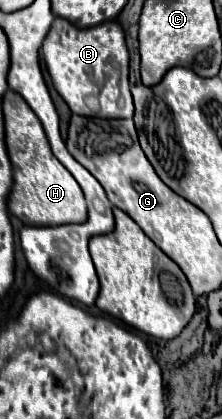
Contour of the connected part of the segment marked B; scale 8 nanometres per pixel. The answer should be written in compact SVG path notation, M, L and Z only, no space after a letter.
M55 18L45 42L43 56L49 76L73 114L91 118L133 118L129 92L129 54L123 28L109 20L93 28L77 28L69 20Z

